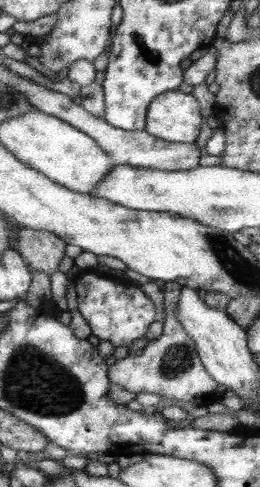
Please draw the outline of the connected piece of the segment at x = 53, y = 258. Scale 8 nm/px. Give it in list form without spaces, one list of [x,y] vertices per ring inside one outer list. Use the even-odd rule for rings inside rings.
[[[20,227],[16,237],[16,250],[27,265],[48,275],[58,270],[66,246],[64,238],[48,231]]]

